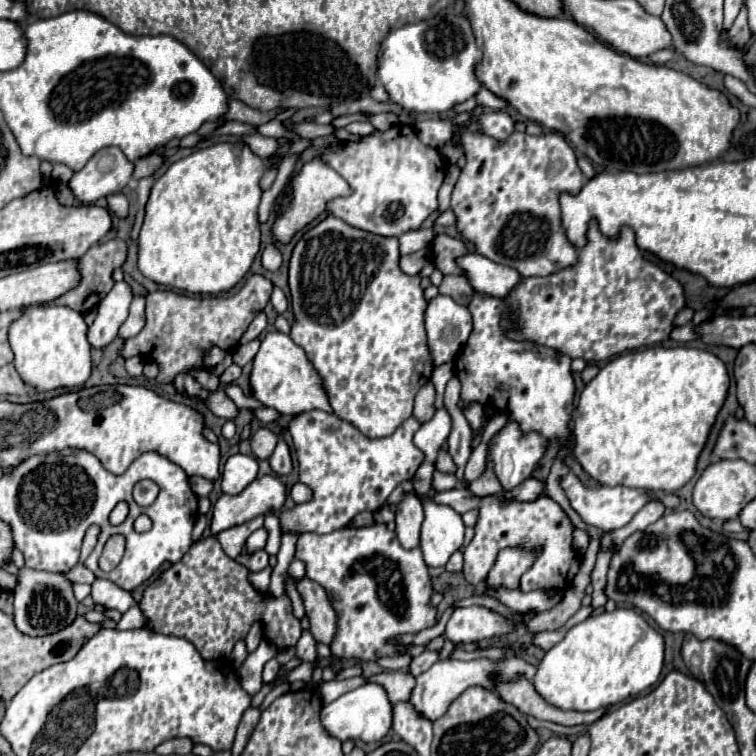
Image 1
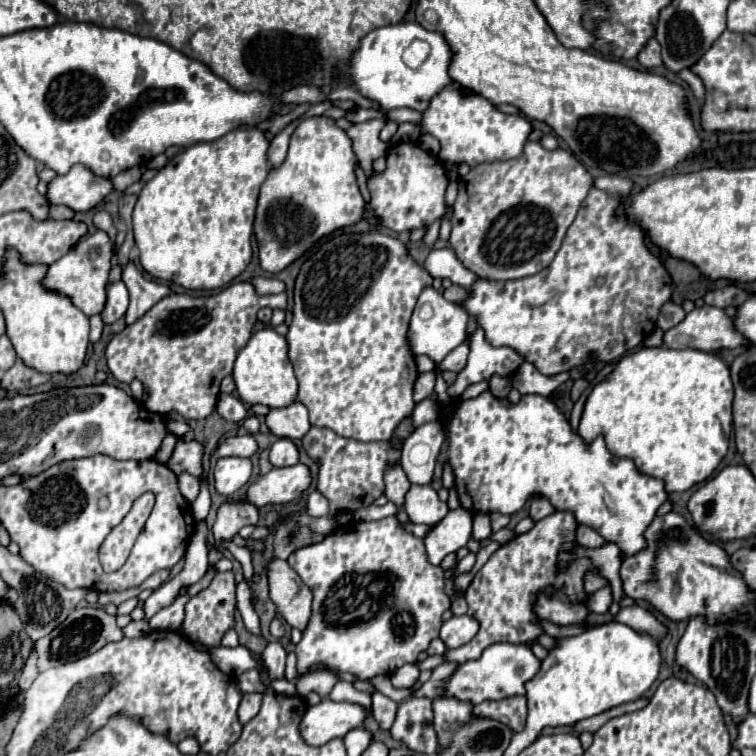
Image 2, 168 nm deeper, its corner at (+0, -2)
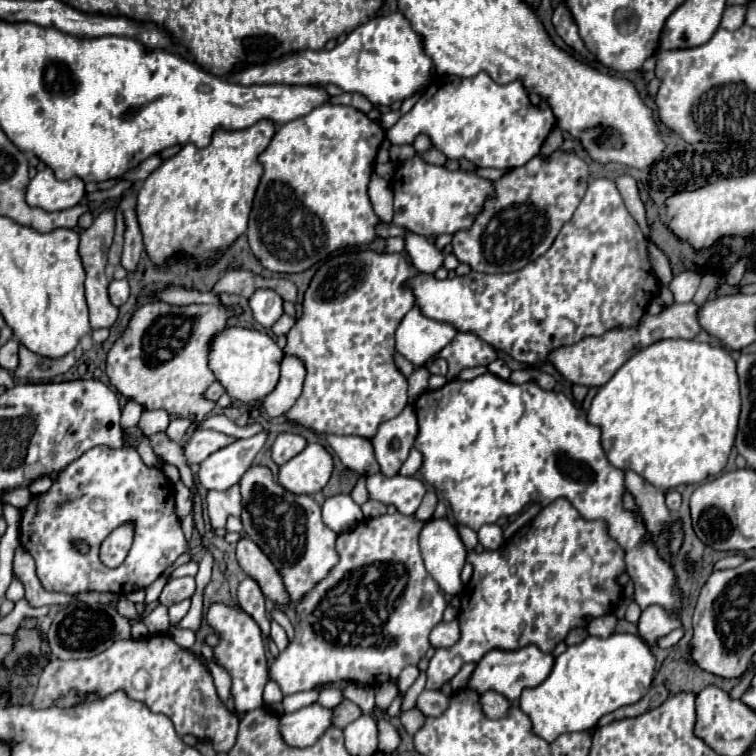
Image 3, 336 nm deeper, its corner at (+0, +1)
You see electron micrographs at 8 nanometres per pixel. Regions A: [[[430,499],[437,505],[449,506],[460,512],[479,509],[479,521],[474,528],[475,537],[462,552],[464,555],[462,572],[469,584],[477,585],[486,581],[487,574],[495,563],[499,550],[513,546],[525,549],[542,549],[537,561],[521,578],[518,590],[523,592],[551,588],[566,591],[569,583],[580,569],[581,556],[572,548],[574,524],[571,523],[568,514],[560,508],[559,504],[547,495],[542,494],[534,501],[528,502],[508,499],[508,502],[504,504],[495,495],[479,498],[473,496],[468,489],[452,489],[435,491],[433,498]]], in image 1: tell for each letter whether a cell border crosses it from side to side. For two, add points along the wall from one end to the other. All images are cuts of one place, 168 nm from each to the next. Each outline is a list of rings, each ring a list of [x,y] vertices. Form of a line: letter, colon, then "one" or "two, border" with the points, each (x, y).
A: one

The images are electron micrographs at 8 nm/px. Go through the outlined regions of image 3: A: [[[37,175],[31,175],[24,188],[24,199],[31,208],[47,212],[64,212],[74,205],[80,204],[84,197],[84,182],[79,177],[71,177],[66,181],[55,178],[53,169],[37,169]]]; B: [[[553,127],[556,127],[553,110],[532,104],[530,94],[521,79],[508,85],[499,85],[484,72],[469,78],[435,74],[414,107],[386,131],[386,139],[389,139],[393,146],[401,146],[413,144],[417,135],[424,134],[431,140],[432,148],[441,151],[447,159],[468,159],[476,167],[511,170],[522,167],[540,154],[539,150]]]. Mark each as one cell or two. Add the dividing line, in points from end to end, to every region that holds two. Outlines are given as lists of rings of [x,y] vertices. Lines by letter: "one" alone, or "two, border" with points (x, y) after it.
A: one
B: one

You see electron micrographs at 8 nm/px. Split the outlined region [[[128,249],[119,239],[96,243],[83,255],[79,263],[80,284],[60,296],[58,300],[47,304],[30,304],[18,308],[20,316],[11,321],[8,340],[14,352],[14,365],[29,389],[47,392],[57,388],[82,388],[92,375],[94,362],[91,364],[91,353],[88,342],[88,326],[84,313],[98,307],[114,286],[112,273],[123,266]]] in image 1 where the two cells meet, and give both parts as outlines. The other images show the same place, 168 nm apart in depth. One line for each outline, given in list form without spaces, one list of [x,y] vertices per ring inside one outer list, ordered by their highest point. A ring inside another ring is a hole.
[[[119,239],[108,240],[104,244],[96,243],[96,245],[91,246],[80,259],[80,284],[76,285],[76,288],[69,290],[64,296],[60,296],[58,300],[48,302],[47,304],[68,306],[68,308],[73,308],[73,310],[82,313],[91,310],[93,307],[98,307],[99,302],[113,288],[115,282],[112,280],[112,273],[116,268],[121,269],[126,260],[127,253],[128,249],[125,243]]]
[[[30,304],[18,308],[20,316],[11,321],[8,340],[14,352],[14,365],[29,389],[47,392],[57,388],[82,388],[92,375],[94,362],[88,342],[88,326],[84,313],[68,308],[48,304]]]

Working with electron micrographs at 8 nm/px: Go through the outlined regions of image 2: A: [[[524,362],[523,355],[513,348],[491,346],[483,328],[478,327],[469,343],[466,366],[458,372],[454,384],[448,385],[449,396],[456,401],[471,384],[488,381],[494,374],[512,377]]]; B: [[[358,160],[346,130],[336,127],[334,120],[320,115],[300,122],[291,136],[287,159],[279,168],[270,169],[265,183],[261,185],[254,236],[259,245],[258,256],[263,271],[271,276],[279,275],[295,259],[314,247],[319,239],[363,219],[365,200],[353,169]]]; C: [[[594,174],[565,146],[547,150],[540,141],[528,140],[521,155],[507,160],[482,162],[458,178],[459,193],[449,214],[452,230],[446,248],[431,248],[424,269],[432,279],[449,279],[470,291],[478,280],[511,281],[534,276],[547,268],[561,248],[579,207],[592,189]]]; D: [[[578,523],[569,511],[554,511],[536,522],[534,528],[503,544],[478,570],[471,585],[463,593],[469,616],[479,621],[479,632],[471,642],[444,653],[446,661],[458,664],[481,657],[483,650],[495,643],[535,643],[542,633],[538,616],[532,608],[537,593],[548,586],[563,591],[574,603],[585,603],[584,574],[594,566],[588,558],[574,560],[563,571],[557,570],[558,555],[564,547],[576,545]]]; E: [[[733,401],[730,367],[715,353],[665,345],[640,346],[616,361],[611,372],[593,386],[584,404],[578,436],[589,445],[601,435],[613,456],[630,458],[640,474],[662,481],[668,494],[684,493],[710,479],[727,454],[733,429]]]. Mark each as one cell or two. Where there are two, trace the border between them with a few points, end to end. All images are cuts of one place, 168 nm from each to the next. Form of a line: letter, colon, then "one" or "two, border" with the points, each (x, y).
A: one
B: one
C: two, border (448, 244), (456, 255), (482, 278)
D: one
E: one

